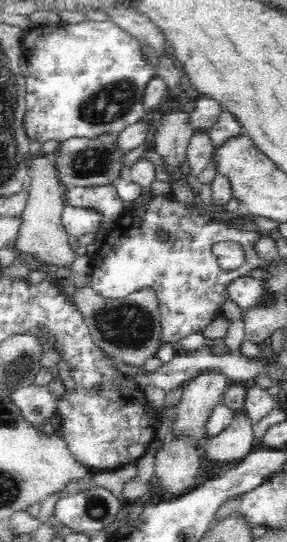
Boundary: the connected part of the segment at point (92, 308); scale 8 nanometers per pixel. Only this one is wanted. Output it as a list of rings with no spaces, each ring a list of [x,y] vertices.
[[[88,283],[81,289],[75,288],[73,298],[78,311],[84,316],[93,343],[103,349],[104,353],[114,357],[115,361],[140,367],[146,359],[150,359],[152,355],[156,356],[156,351],[163,343],[163,332],[155,291],[142,289],[126,298],[106,298],[94,291]]]

